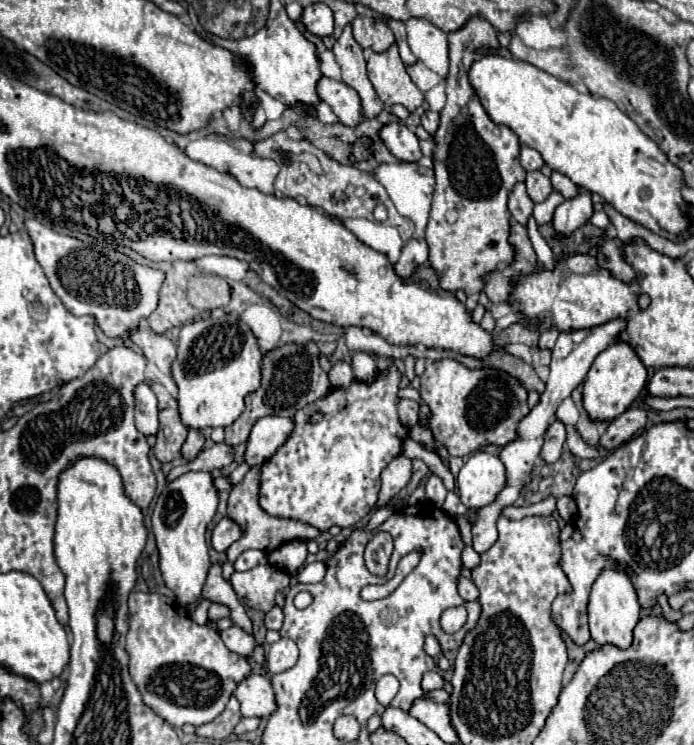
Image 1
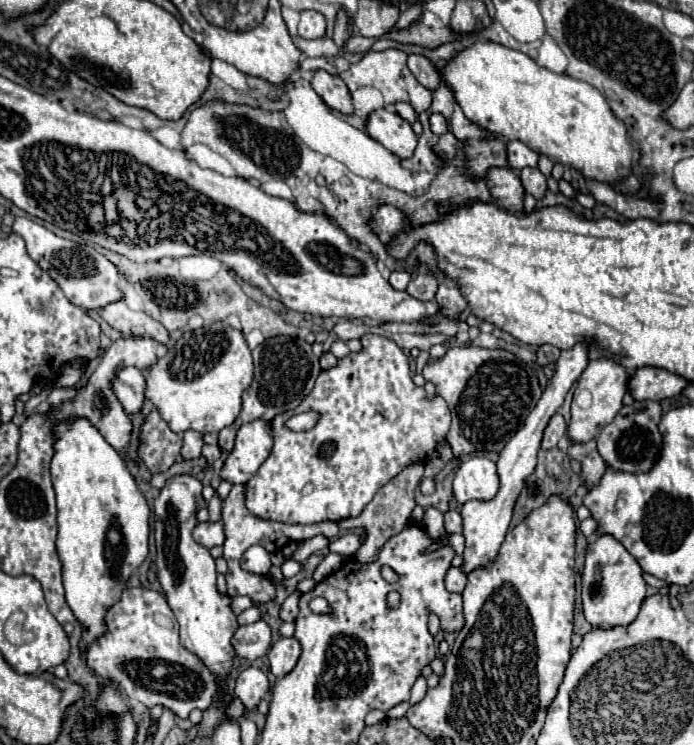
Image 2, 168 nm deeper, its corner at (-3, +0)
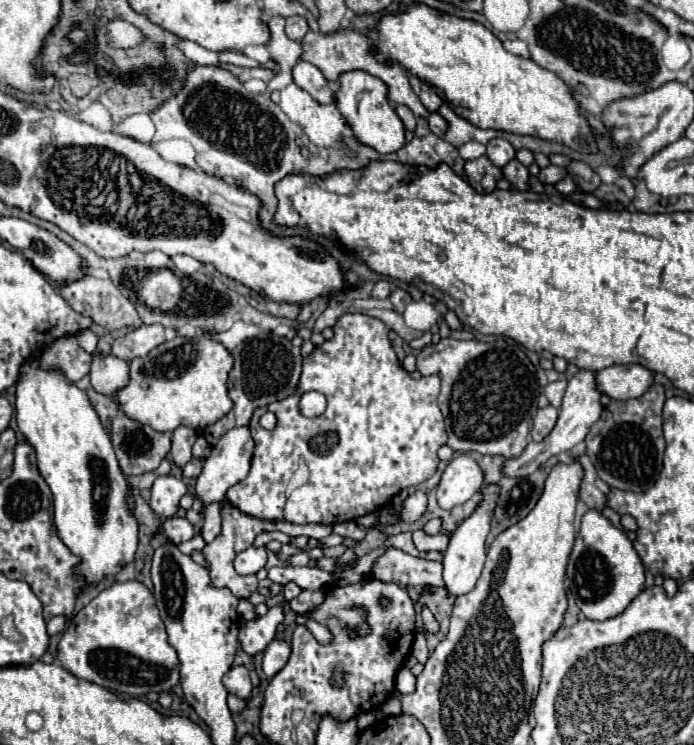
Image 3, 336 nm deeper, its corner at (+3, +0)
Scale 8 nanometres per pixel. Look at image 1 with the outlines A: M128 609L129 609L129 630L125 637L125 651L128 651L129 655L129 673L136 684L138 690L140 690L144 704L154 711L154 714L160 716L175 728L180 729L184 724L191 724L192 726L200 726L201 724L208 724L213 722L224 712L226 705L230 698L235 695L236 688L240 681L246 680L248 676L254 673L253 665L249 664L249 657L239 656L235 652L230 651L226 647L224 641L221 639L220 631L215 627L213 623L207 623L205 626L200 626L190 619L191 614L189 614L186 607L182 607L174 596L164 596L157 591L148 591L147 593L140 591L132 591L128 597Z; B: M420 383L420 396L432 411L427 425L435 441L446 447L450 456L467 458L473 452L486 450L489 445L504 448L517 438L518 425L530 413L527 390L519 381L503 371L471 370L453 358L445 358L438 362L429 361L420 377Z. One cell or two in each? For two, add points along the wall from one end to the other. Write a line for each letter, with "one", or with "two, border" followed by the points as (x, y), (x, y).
A: one
B: one

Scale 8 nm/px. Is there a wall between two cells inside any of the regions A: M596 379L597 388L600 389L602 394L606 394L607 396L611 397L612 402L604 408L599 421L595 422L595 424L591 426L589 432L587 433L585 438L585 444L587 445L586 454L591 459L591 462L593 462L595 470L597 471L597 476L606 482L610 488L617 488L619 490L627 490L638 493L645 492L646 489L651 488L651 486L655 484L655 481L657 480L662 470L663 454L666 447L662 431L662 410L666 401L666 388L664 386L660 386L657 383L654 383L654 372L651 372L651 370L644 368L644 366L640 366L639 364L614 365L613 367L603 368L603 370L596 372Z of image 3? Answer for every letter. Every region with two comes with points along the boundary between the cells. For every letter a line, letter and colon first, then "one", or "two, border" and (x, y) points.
A: two, border (654, 384), (638, 397), (612, 400)

